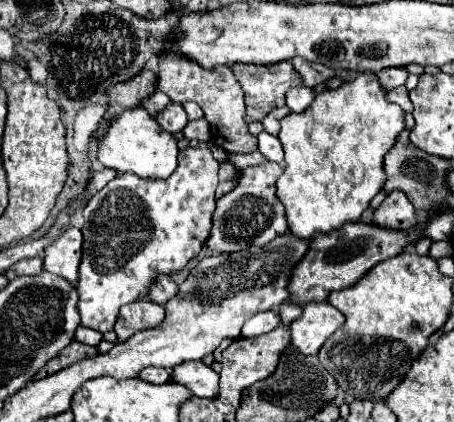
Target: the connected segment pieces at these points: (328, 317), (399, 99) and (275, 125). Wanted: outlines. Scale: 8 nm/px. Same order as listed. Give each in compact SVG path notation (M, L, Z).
M309 303L303 307L303 315L291 323L291 343L303 355L317 355L325 339L329 339L341 325L345 317L331 303Z
M403 85L397 87L397 89L393 89L393 91L389 91L389 93L387 93L387 101L393 103L393 105L399 105L405 113L411 113L411 111L413 111L413 105L411 105L411 101L409 101L407 89L405 89Z
M277 107L277 109L273 109L273 111L263 119L265 131L271 133L271 135L279 135L279 131L281 131L281 119L283 119L285 115L289 115L289 113L291 113L291 111L289 111L287 107Z

